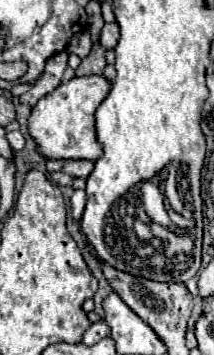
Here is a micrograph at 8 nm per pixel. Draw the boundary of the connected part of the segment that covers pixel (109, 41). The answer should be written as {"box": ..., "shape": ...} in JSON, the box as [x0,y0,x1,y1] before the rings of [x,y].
{"box":[99,22,119,50],"shape":[[[113,22],[113,24],[105,24],[103,30],[101,30],[99,42],[101,42],[101,46],[103,46],[105,50],[115,48],[117,42],[119,42],[119,26],[117,26],[115,22]]]}

